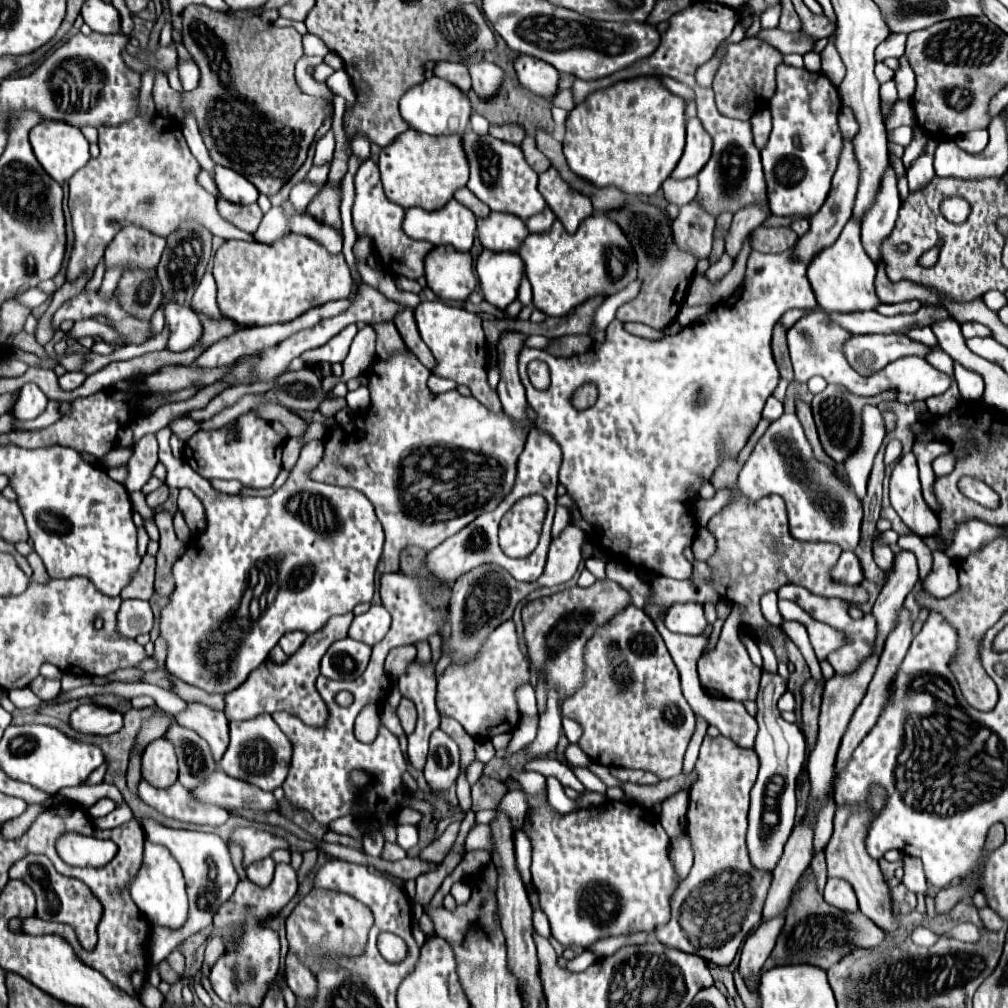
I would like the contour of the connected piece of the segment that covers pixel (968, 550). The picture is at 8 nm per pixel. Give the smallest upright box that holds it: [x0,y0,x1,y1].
[947,519,1005,563]

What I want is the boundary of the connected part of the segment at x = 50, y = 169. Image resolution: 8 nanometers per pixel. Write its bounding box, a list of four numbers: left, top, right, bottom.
[29,119,91,183]

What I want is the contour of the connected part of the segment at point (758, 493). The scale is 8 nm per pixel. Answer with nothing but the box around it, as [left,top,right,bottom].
[695,413,863,551]

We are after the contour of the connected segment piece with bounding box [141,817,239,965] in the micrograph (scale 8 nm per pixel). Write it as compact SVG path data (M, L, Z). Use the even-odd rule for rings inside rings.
M143 817L141 827L151 843L165 845L177 859L177 863L183 869L185 881L187 881L187 895L189 895L189 917L181 929L167 929L167 927L153 927L151 939L153 945L149 947L151 963L161 963L179 943L183 943L193 933L209 927L213 923L213 913L219 909L221 903L225 903L231 893L235 891L235 885L239 881L237 871L231 863L227 843L215 835L215 833L201 833L201 831L185 831L185 829L171 829L165 827L153 819Z

